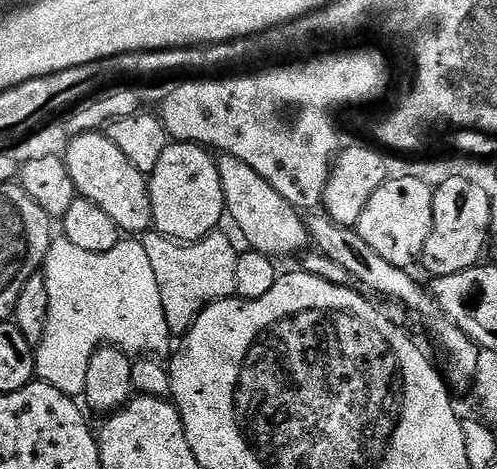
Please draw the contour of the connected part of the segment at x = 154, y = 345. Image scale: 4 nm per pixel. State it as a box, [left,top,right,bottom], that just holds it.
[35,236,173,399]

